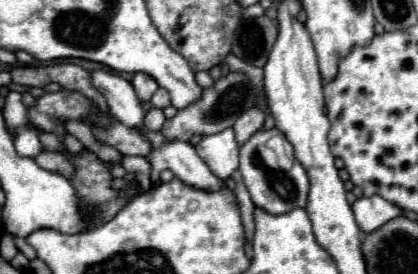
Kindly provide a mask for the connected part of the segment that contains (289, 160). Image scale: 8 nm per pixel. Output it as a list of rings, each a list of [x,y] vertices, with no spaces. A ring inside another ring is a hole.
[[[278,128],[256,132],[240,148],[240,172],[250,192],[252,202],[270,214],[286,214],[294,208],[304,208],[308,202],[308,176],[302,164],[294,158],[292,144],[284,138]],[[270,148],[276,154],[270,154]]]

